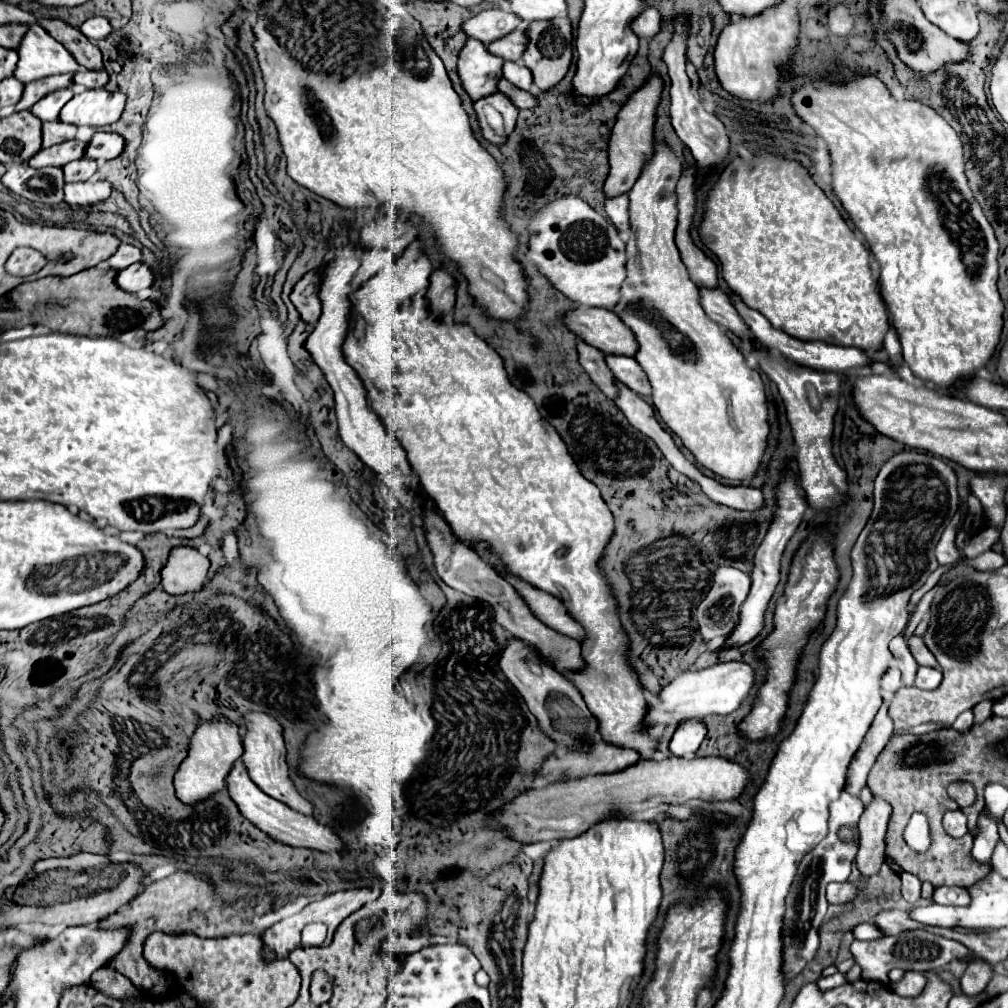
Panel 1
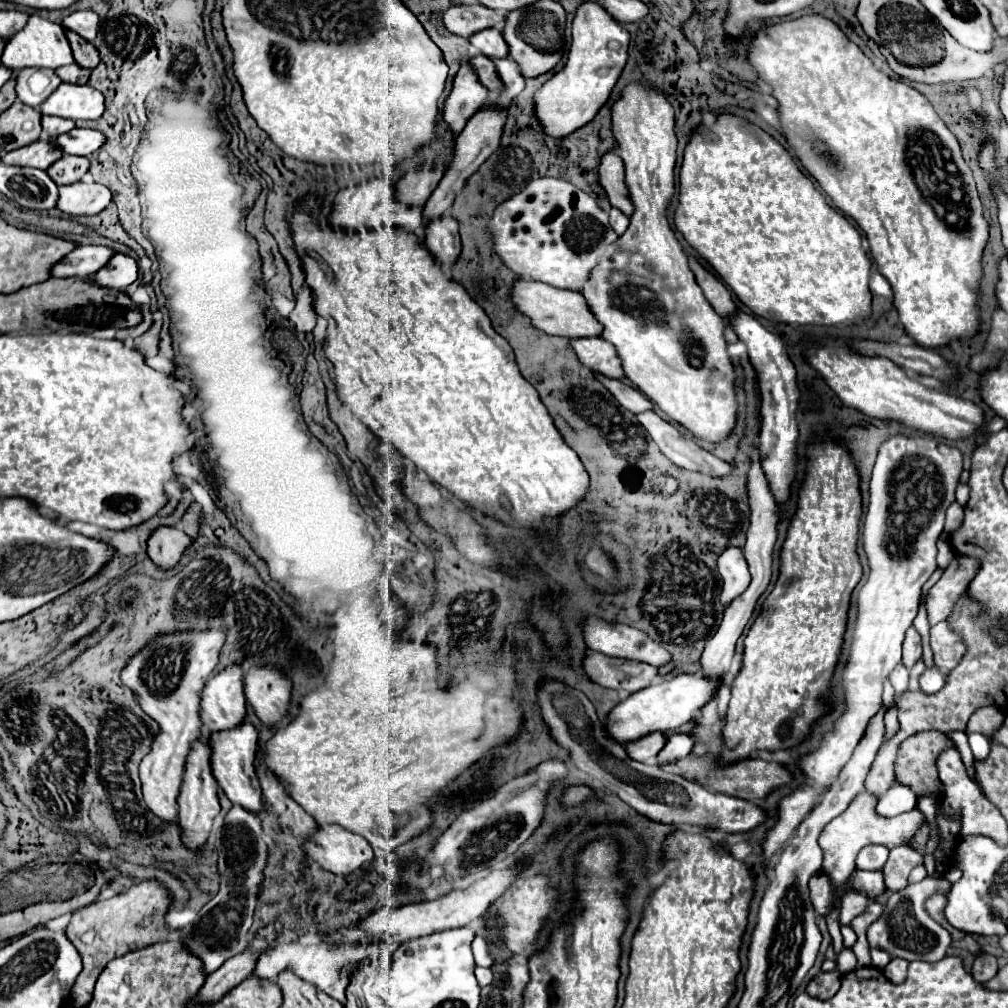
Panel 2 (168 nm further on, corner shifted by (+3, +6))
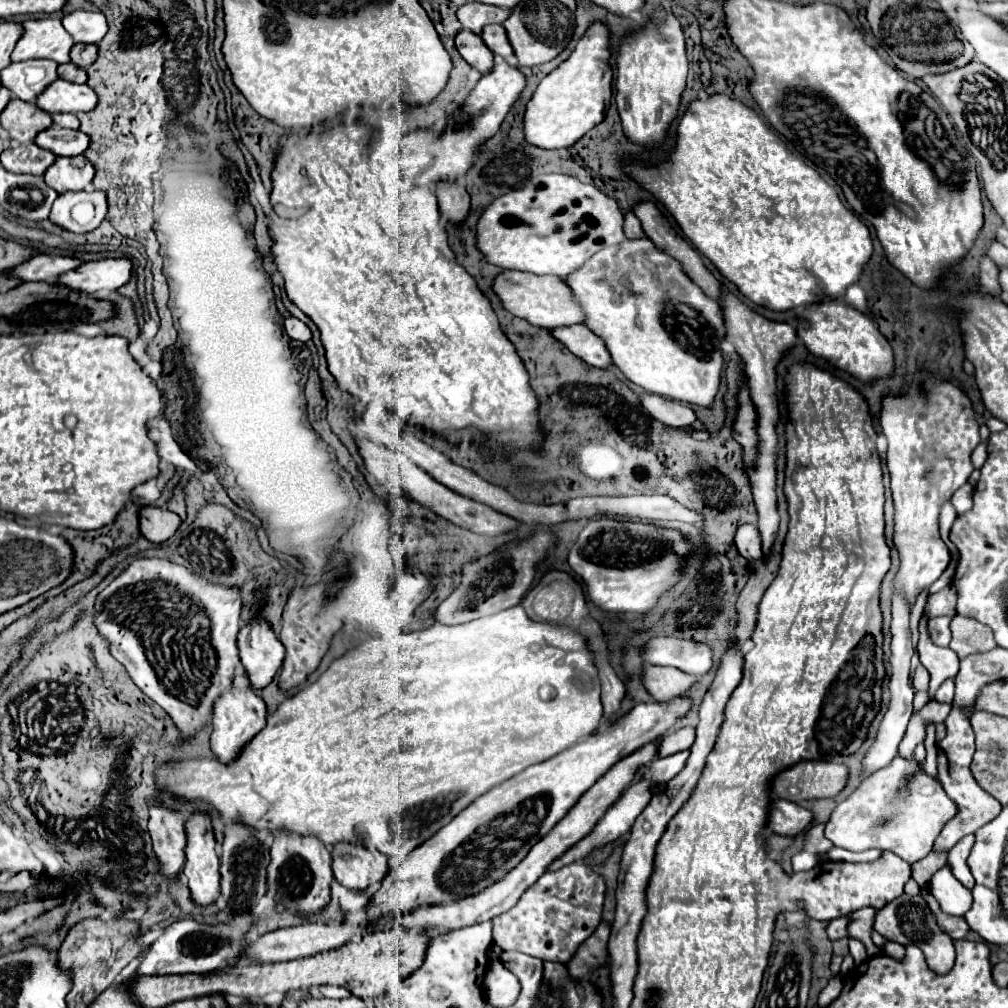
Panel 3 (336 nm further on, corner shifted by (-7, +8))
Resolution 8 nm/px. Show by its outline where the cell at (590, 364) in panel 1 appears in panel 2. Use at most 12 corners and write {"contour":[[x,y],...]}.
{"contour":[[597,374],[623,408],[641,414],[653,402],[639,390]]}

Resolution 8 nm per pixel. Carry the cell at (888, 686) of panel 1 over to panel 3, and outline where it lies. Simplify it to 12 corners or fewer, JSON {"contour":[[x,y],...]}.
{"contour":[[921,664],[913,672],[915,690],[927,690],[929,672]]}

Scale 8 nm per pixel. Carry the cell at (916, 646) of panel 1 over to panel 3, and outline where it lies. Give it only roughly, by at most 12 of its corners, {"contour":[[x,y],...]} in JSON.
{"contour":[[955,616],[949,648],[959,656],[993,650],[989,626]]}

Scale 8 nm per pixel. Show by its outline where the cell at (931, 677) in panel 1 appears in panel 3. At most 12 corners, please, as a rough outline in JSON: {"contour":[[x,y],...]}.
{"contour":[[949,678],[935,692],[937,702],[953,702],[955,682]]}

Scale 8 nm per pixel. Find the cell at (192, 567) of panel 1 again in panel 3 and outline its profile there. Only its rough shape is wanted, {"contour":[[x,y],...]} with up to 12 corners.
{"contour":[[151,506],[139,512],[141,534],[153,544],[181,526],[177,514]]}

